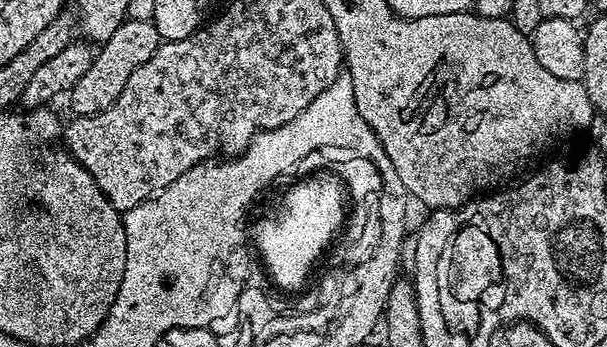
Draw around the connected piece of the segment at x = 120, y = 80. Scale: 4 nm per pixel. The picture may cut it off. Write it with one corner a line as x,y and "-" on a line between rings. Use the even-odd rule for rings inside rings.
127,17
126,21
120,24
120,28
116,28
116,32
112,32
112,36
108,36
108,40
97,47
92,68
88,68
88,72
84,72
84,76
80,76
80,80
76,80
76,84
70,89
68,101
74,109
73,113
81,116
104,112
104,108
112,105
116,96
124,92
128,76
132,76
132,72
136,72
140,64
152,60
159,45
158,30
153,21
145,22

